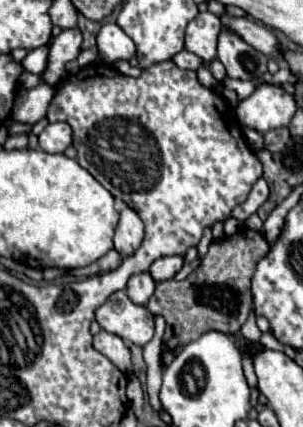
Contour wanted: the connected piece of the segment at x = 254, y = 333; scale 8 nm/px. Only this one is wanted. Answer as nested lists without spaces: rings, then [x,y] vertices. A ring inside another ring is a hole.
[[[252,309],[252,312],[250,313],[248,320],[239,331],[239,334],[248,340],[252,340],[252,341],[260,340],[262,333],[260,332],[259,328],[256,325],[256,318],[257,318],[256,314]]]

